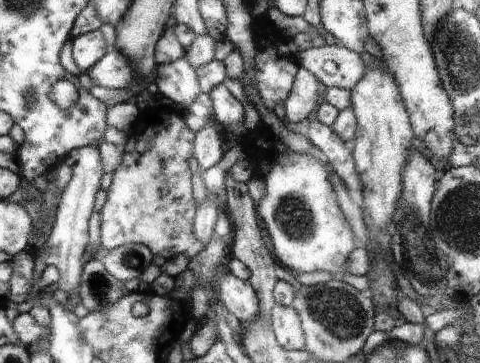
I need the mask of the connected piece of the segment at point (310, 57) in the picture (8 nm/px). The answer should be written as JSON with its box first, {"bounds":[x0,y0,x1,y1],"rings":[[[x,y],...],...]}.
{"bounds":[296,45,367,90],"rings":[[[323,45],[299,52],[296,63],[327,88],[353,90],[365,76],[367,59],[341,45]]]}

